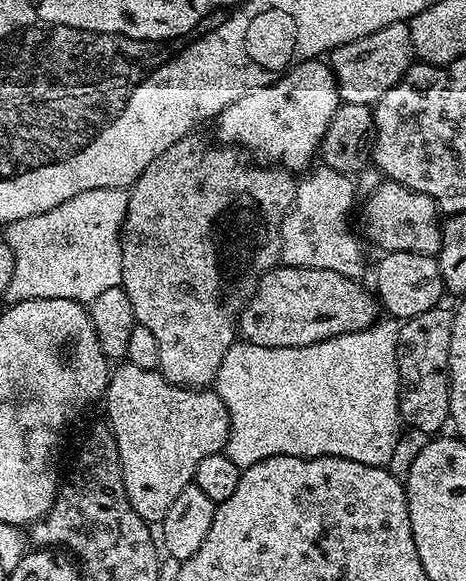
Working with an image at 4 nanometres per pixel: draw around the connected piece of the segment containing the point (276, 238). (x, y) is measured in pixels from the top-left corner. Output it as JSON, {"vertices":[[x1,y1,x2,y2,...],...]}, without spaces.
{"vertices":[[190,136,171,144,171,148,163,152,163,156,147,164,147,168,128,191,129,207,125,213,125,223,121,226,123,276,120,287,127,292,127,300,131,300,131,308,137,317,136,325,148,328,159,344,159,373,177,386,209,388,216,383,219,364,223,364,227,348,231,348,234,342,238,341,243,308,257,293,257,285,262,276,281,262,281,225,283,216,289,211,297,195,298,179,290,171,279,166,244,162,236,149,224,144,214,144,212,141,204,142,197,137]]}

